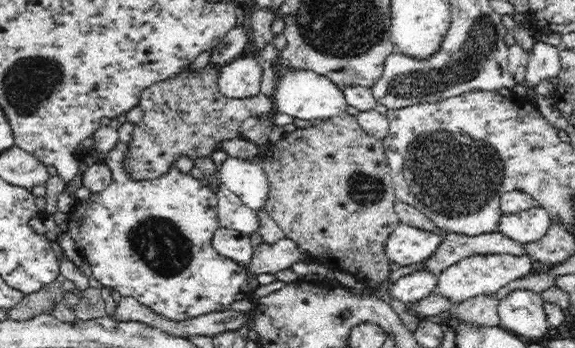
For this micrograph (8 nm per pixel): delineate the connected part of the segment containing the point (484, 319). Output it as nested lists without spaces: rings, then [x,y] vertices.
[[[495,294],[468,299],[460,304],[454,304],[449,313],[458,320],[467,320],[478,326],[496,326],[500,320],[497,317],[499,301]]]

